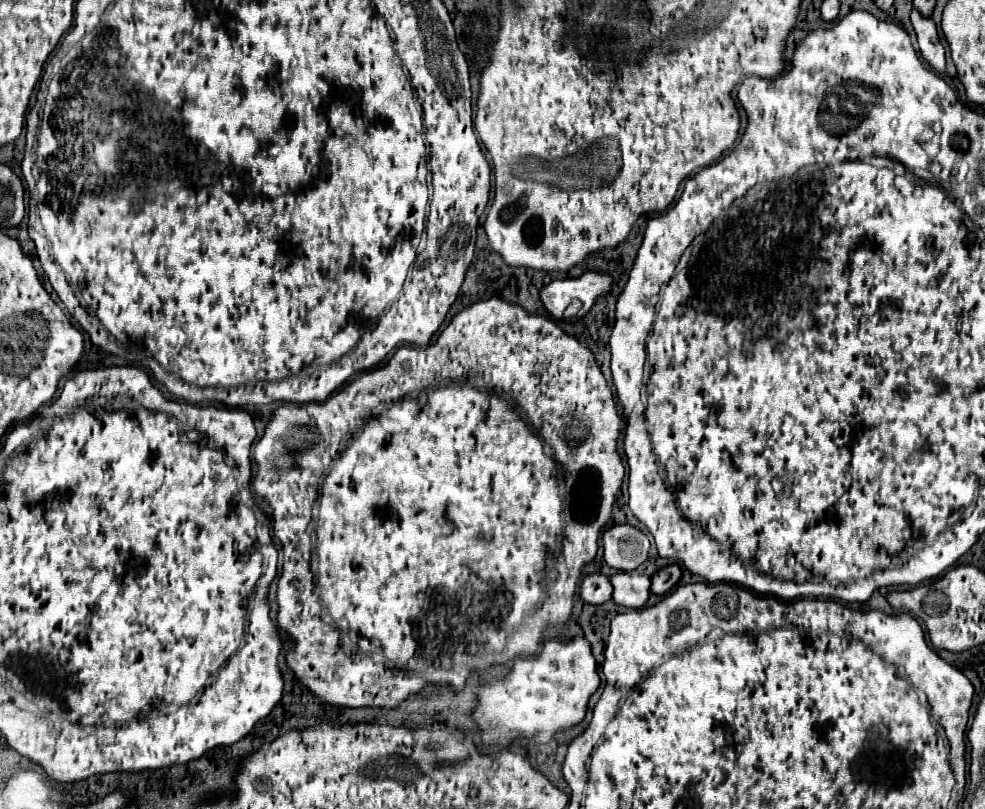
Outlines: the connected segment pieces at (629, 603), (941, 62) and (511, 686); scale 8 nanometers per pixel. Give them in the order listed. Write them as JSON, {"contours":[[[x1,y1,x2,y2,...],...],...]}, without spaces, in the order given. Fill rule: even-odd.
{"contours":[[[616,573,610,577,614,585,614,595,612,599,620,605,640,609,646,605,650,597,650,577,646,575,636,575,636,573]],[[912,11,912,25,918,35,918,47,920,47,922,57,930,63,930,67,934,71,946,73,946,55,944,55,944,47,940,43,938,29,936,29,934,21]],[[578,637,568,643,544,643,538,659,516,659,510,675,504,681,492,681,480,689,480,705,474,719,482,729,482,743,508,745,520,735,524,735,530,745,548,743,556,731,578,725,584,719,588,699,598,685,600,677,596,673,596,661,586,639]]]}

